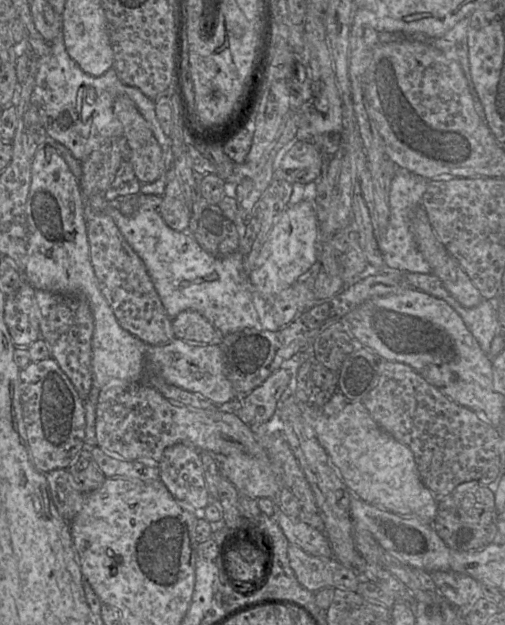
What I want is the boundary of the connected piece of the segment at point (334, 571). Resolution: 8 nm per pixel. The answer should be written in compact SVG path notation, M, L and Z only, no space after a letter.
M292 544L288 547L288 558L298 582L313 593L326 588L356 591L362 580L334 557L313 556Z

